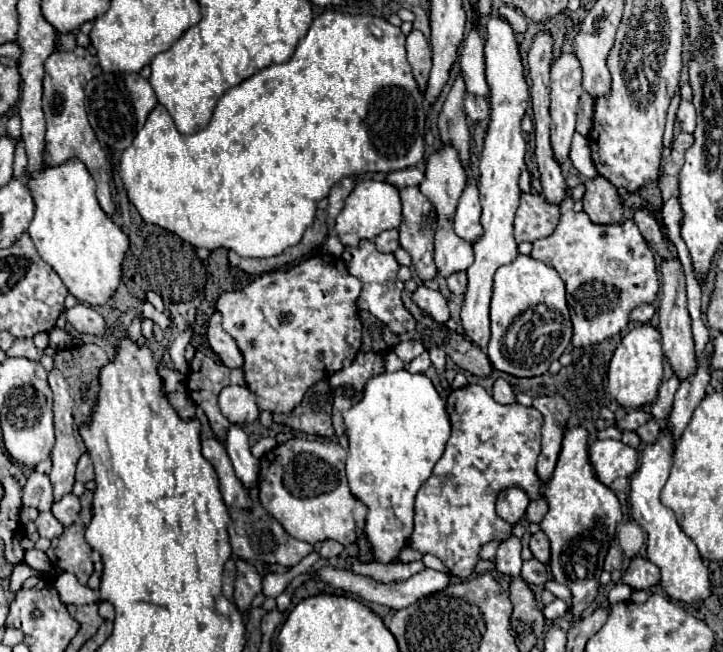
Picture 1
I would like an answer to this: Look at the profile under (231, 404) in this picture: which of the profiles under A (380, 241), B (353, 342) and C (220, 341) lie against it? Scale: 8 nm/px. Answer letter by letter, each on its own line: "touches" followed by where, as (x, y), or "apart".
A: apart
B: touches (255, 397)
C: apart

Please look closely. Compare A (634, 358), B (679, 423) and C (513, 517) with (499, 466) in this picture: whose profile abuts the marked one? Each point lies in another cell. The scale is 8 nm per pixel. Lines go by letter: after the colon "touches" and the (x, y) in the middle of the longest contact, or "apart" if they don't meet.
A: apart
B: apart
C: touches (498, 497)

